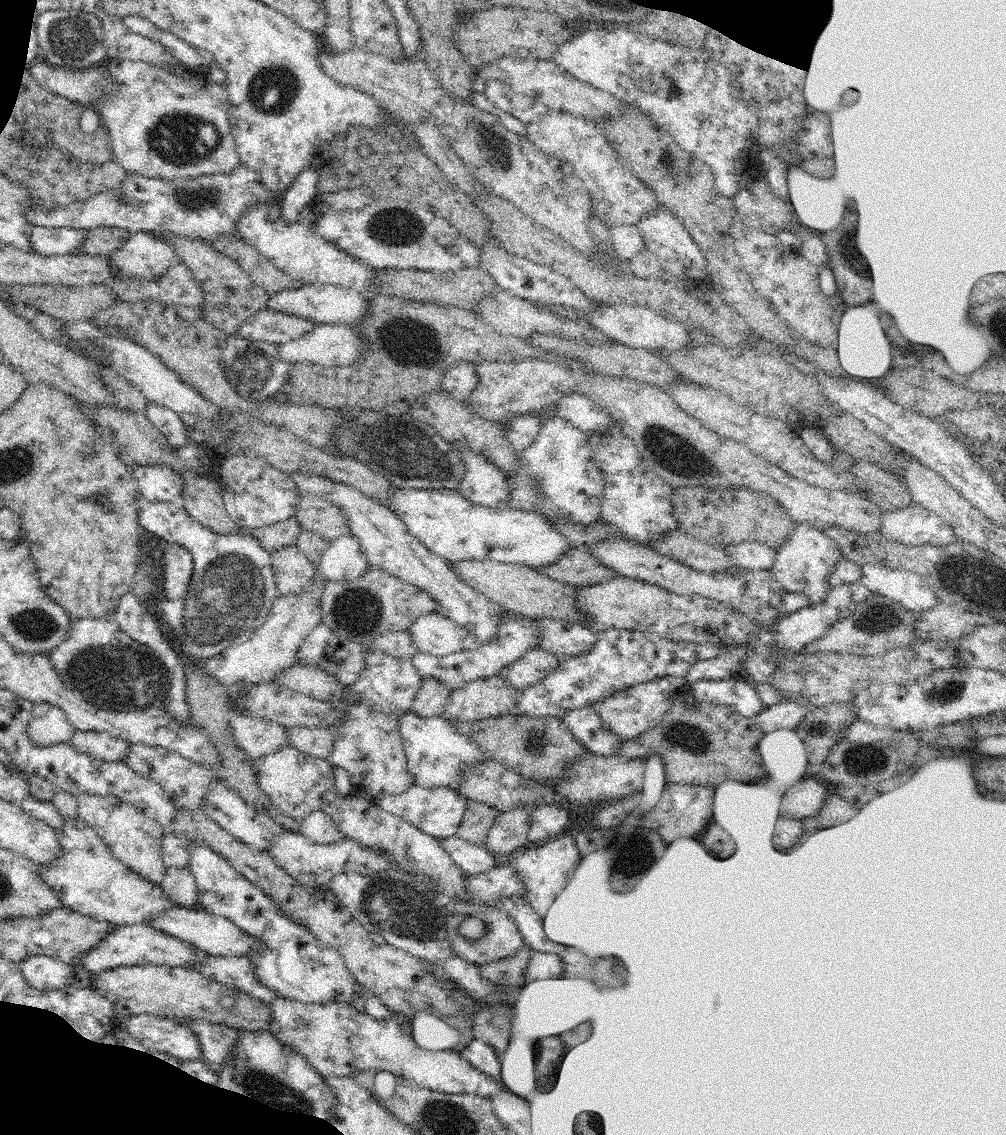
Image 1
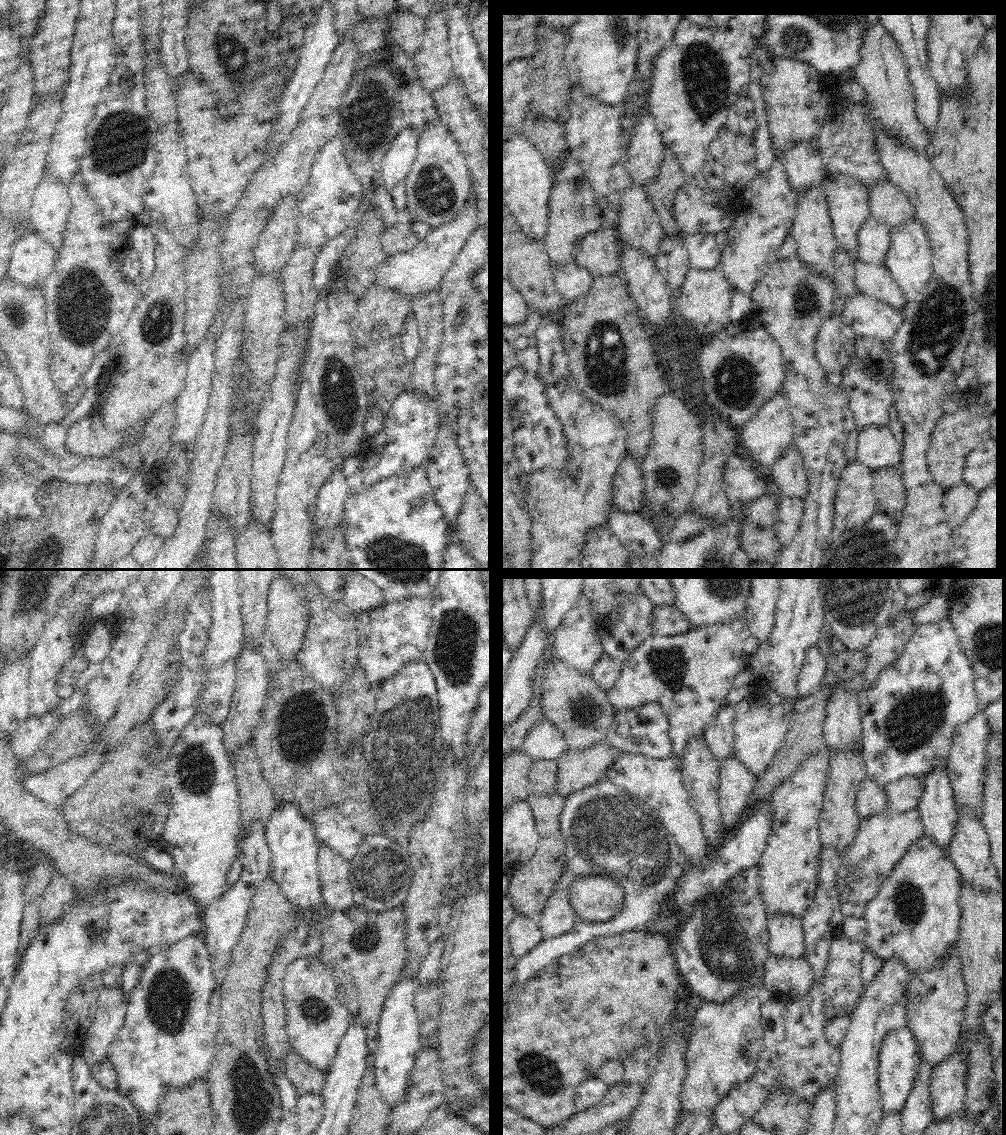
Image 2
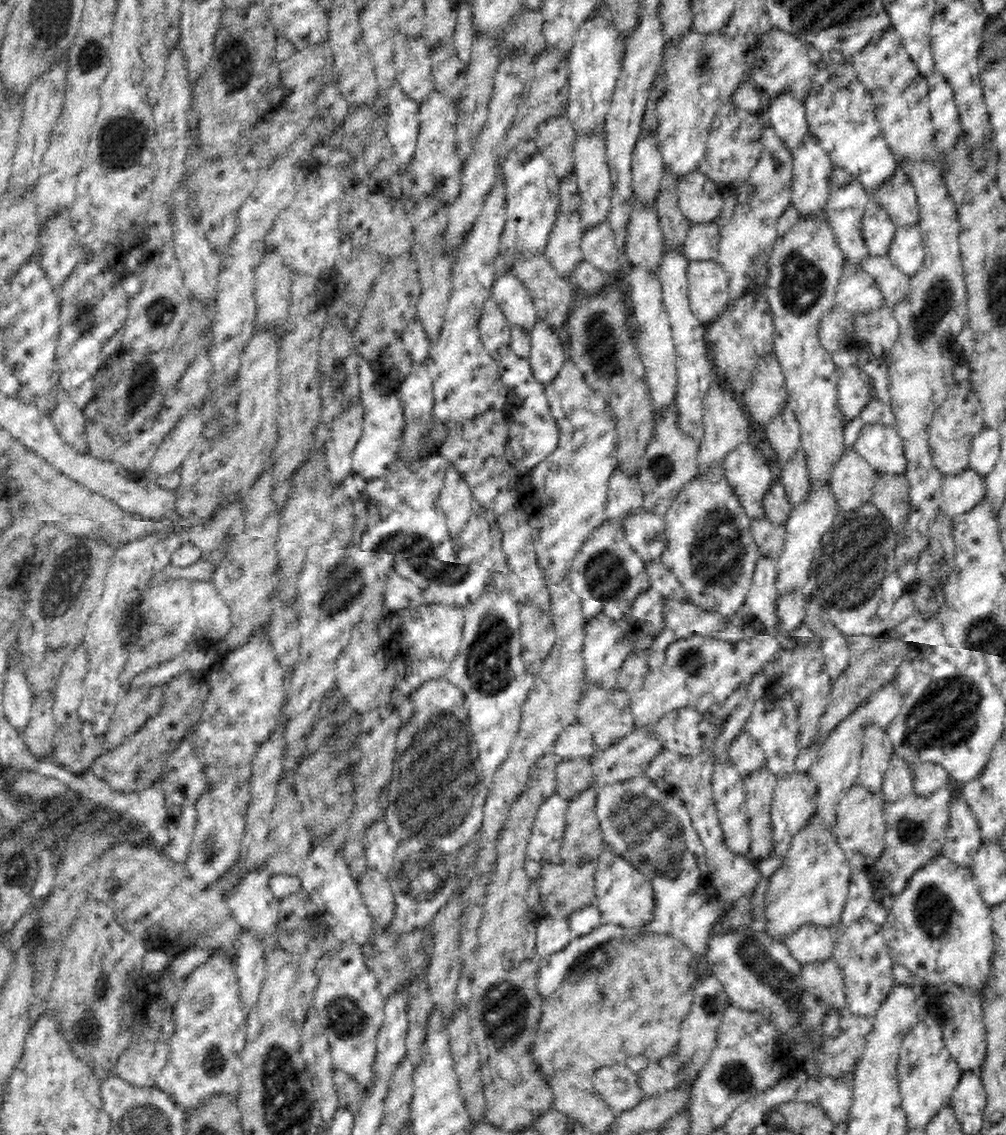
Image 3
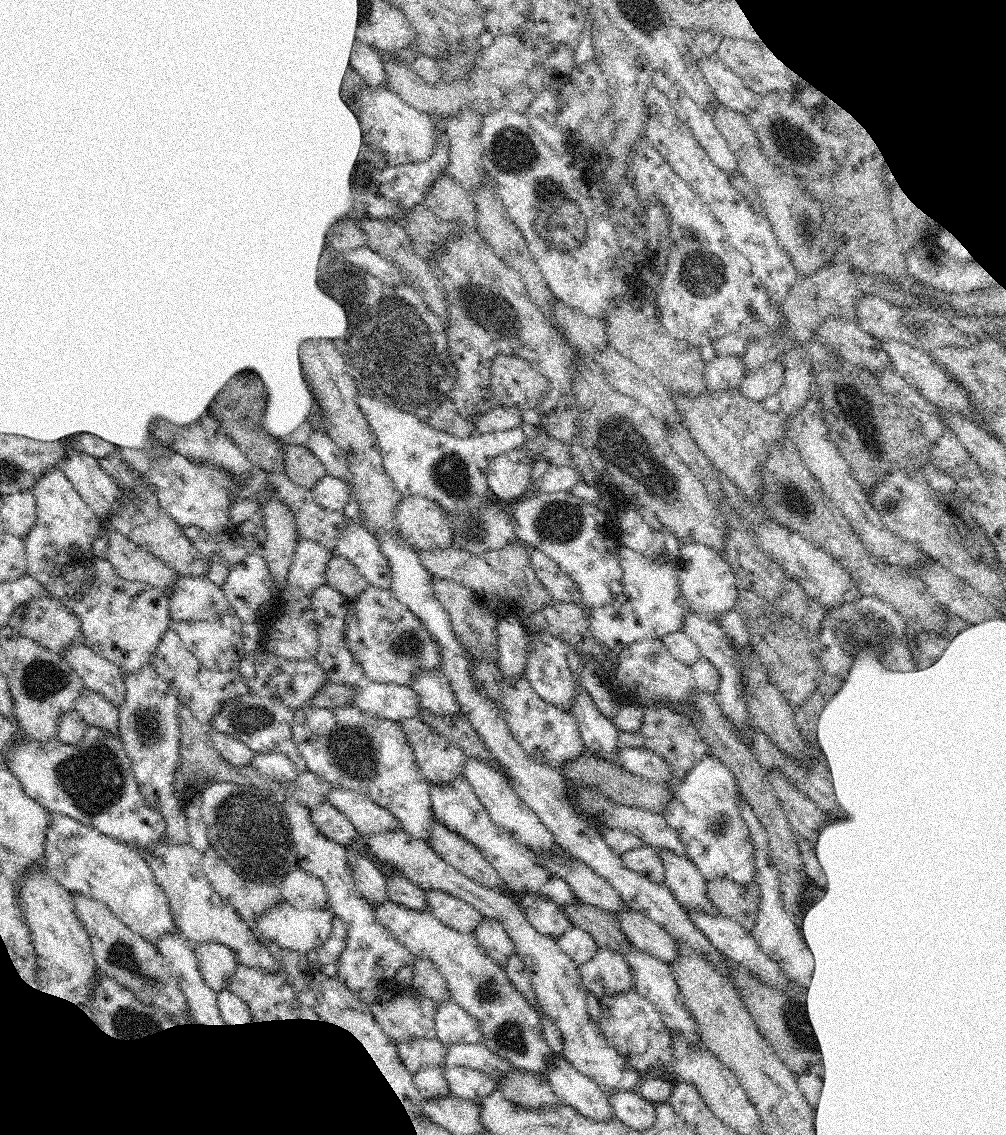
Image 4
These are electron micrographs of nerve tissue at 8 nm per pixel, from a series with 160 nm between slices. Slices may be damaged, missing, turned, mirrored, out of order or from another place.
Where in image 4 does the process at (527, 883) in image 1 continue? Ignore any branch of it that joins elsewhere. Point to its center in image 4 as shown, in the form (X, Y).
(456, 914)

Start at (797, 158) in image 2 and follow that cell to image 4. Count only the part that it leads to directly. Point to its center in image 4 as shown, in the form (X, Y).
(630, 1108)

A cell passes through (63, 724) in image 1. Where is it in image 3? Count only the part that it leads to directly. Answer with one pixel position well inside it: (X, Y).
(825, 980)

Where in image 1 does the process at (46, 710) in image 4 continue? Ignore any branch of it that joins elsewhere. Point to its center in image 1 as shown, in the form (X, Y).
(132, 838)

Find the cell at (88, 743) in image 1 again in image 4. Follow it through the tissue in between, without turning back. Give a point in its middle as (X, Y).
(16, 516)

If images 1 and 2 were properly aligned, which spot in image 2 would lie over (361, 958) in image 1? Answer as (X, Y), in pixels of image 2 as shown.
(914, 605)

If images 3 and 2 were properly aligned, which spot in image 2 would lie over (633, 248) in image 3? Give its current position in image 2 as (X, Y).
(638, 265)

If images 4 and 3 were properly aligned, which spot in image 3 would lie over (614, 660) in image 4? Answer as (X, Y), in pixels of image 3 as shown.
(477, 420)

